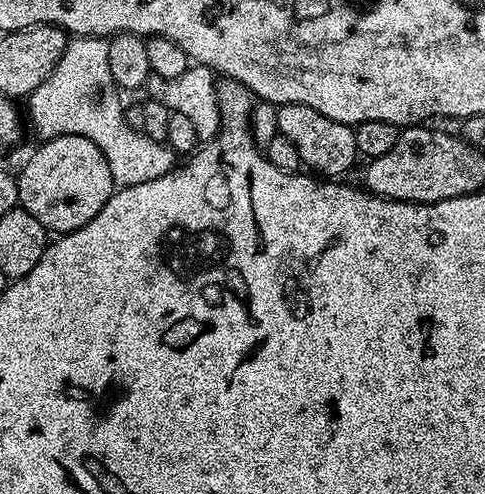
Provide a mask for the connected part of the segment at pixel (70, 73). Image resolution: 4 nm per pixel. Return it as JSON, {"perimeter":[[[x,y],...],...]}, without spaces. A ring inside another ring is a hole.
{"perimeter":[[[80,35],[68,42],[53,73],[37,85],[35,92],[26,96],[25,119],[39,141],[55,139],[59,135],[76,135],[93,141],[109,165],[116,188],[142,185],[144,181],[165,177],[165,173],[174,171],[177,166],[177,152],[166,142],[147,136],[134,122],[131,124],[123,116],[123,103],[118,94],[109,73],[107,39]]]}

